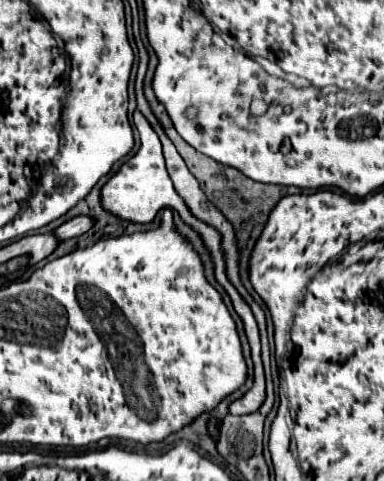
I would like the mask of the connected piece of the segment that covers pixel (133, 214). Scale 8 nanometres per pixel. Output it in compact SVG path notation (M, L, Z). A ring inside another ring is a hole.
M134 111L132 121L134 121L134 125L136 125L136 129L138 129L138 135L140 135L140 143L142 143L142 145L140 145L138 153L136 153L132 159L128 159L128 161L104 183L104 187L100 189L100 203L102 203L102 209L108 211L108 213L112 213L114 217L122 217L122 219L132 221L132 223L152 223L158 211L162 211L162 209L172 209L172 211L176 211L176 213L180 215L180 219L182 219L188 227L192 227L194 231L198 231L198 235L202 237L202 241L204 241L204 245L206 245L206 249L208 249L208 253L210 253L210 259L212 259L212 263L214 263L214 277L216 277L216 281L218 281L218 283L224 287L224 291L230 295L232 305L234 305L234 311L236 311L236 313L240 315L240 319L244 321L244 331L246 331L248 345L250 345L250 351L252 351L254 383L252 383L252 387L250 387L240 399L236 399L236 401L232 401L232 403L228 405L228 411L230 411L230 415L246 415L246 413L252 413L252 411L256 411L256 409L262 405L262 401L264 401L264 397L266 397L264 369L262 369L262 359L260 359L260 337L258 337L256 319L254 319L250 307L246 305L246 301L240 297L240 293L232 287L232 283L230 283L228 277L226 277L224 259L222 259L222 249L220 249L220 233L218 233L214 227L210 227L210 225L198 221L198 219L188 211L188 207L184 205L184 201L180 199L180 195L174 191L172 181L170 181L170 177L168 177L168 173L166 173L166 167L164 167L164 157L162 157L160 139L158 139L158 135L154 133L154 129L150 127L150 123L144 119L144 115L142 115L140 111Z

